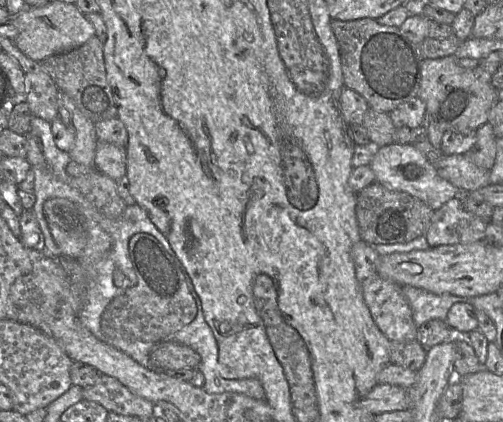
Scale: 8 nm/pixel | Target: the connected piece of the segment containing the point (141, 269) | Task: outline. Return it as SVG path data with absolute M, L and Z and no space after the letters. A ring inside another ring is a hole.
M32 115L30 132L39 137L42 144L42 152L46 160L46 168L32 167L35 174L34 194L36 197L33 212L36 216L40 229L44 235L46 254L52 257L60 256L60 249L55 243L44 214L44 203L51 198L66 198L82 206L88 211L91 217L106 231L112 238L112 247L108 254L93 265L86 265L90 274L90 286L86 299L83 302L79 313L82 325L87 328L99 340L114 346L118 350L130 356L140 365L156 369L150 362L150 352L160 342L173 341L189 346L201 356L198 371L203 373L205 381L203 390L209 394L239 393L256 400L265 400L265 392L261 383L252 378L246 379L225 379L218 370L218 344L207 324L202 304L188 273L176 257L166 237L158 230L151 221L147 212L137 203L127 205L123 214L117 219L109 219L104 216L92 203L90 203L78 190L69 185L69 178L72 176L66 172L66 166L71 161L68 152L60 150L54 141L51 123ZM119 269L125 275L123 285L117 287L113 282L113 272Z

